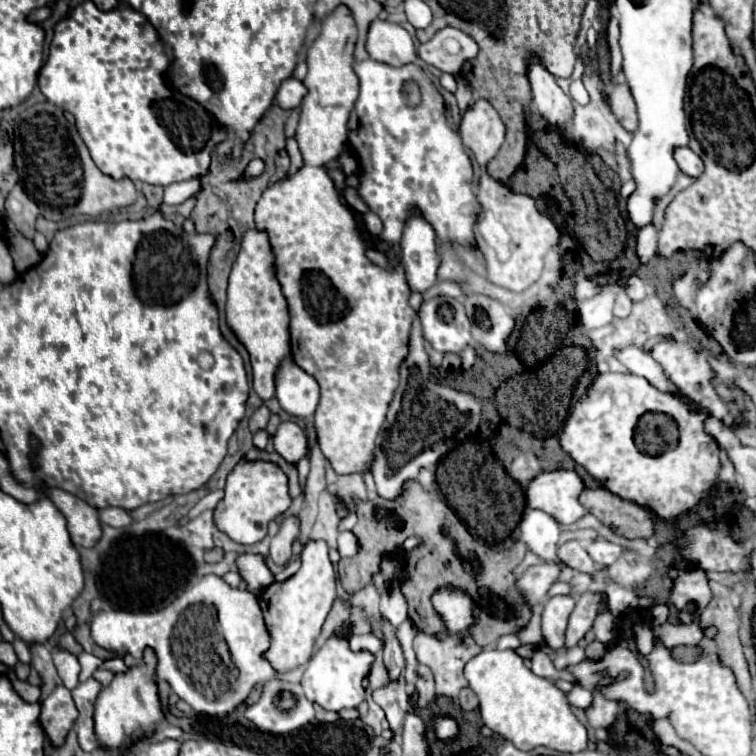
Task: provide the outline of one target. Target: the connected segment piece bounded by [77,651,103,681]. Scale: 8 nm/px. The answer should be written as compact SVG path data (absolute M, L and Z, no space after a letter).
M79 653L77 655L77 659L79 659L79 665L81 665L81 675L79 675L79 681L87 681L97 669L99 669L99 665L103 663L103 659L99 659L99 657L95 657L95 655L91 655L91 653Z

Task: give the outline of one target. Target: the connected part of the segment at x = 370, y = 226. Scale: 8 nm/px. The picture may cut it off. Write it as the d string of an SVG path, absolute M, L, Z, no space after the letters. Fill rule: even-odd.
M365 213L365 215L363 215L363 225L365 225L365 229L367 229L373 237L377 237L377 235L381 233L381 229L383 229L383 221L381 221L375 213Z

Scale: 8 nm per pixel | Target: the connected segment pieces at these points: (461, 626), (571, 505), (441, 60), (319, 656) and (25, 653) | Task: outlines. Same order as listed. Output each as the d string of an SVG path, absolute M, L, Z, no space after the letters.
M441 587L431 597L435 613L441 617L445 627L457 637L463 639L469 635L475 625L473 601L471 597L457 587Z
M551 471L537 475L527 489L527 505L533 509L541 509L549 513L557 523L571 525L577 519L581 519L581 503L577 501L581 493L581 479L575 471Z
M445 27L435 33L435 37L427 43L421 43L417 49L419 59L427 65L433 65L445 73L459 75L461 65L477 55L477 43L459 29Z
M343 625L343 629L335 635L331 635L325 645L309 659L301 685L305 689L305 697L311 703L319 703L327 711L341 711L341 709L357 709L365 701L365 687L363 679L369 677L371 665L375 661L373 653L369 651L351 651L349 649L349 637L351 627Z
M16 637L13 642L13 646L19 661L25 664L30 664L31 652L29 645L20 638Z

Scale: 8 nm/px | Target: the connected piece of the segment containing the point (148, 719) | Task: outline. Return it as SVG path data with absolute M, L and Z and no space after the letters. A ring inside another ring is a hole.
M147 649L141 665L131 667L127 673L117 673L113 683L99 693L95 703L95 733L105 749L109 747L113 751L119 751L123 743L129 743L131 737L137 737L137 731L143 731L145 735L149 735L151 725L163 723L157 683L153 677L155 665L157 665L155 653Z

